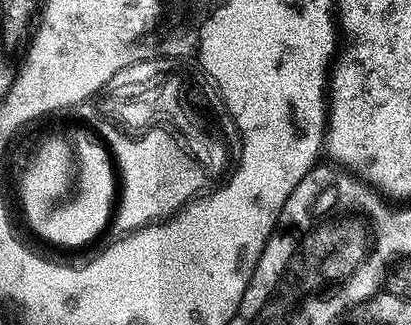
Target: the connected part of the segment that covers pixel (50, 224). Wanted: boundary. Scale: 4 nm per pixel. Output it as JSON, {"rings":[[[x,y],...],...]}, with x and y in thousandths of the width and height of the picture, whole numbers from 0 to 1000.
{"rings":[[[161,388],[107,428],[44,560],[44,622],[66,689],[131,757],[214,754],[255,695],[260,705],[282,634],[282,514],[273,477],[226,400],[190,388]]]}

